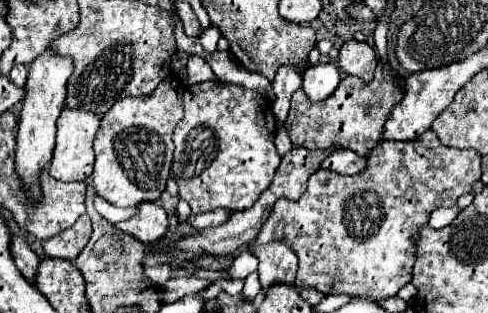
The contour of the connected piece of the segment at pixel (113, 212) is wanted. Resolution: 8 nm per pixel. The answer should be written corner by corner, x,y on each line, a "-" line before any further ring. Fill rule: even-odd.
95,195
95,207
97,207
97,211
99,211
109,223
119,223
119,221
131,219
131,217
139,211
139,205
131,207
131,209
117,209
117,207
113,207
113,205
107,205
105,199
101,201
99,195

